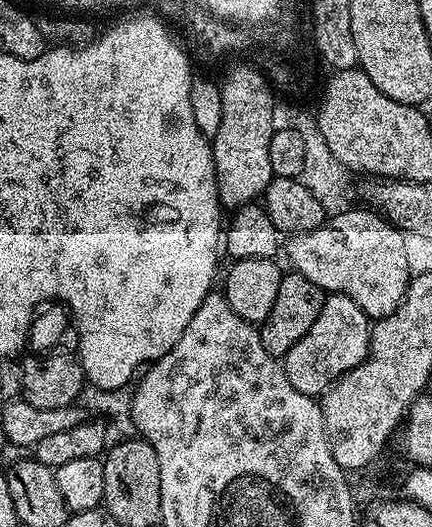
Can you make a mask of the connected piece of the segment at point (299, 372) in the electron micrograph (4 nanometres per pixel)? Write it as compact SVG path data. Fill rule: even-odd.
M328 295L321 306L321 314L317 314L317 322L309 326L309 334L281 358L285 374L289 382L293 382L293 390L301 390L306 396L322 397L332 384L365 359L370 350L372 325L353 298Z

